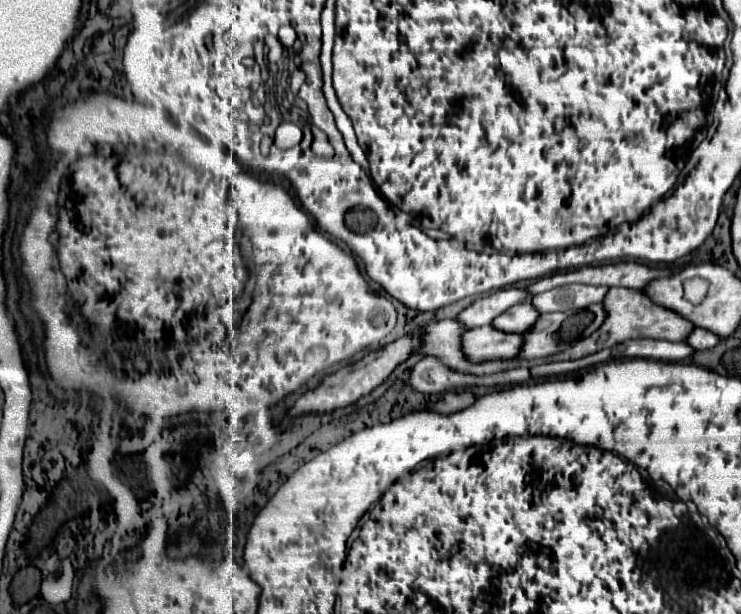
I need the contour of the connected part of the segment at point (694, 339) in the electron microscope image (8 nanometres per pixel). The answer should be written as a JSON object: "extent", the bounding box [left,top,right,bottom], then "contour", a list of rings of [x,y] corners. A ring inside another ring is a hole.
{"extent":[686,329,720,351],"contour":[[[694,329],[686,341],[690,347],[694,347],[696,351],[702,351],[702,349],[712,349],[720,343],[720,337],[716,337],[712,331],[708,329]]]}

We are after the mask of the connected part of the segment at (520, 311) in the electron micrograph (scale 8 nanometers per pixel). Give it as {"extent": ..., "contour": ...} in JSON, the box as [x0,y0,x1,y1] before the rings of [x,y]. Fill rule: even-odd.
{"extent":[492,301,540,333],"contour":[[[526,301],[526,303],[514,305],[506,313],[498,315],[492,321],[492,325],[506,333],[526,333],[538,321],[538,317],[540,317],[540,313],[536,313],[536,307],[530,301]]]}

